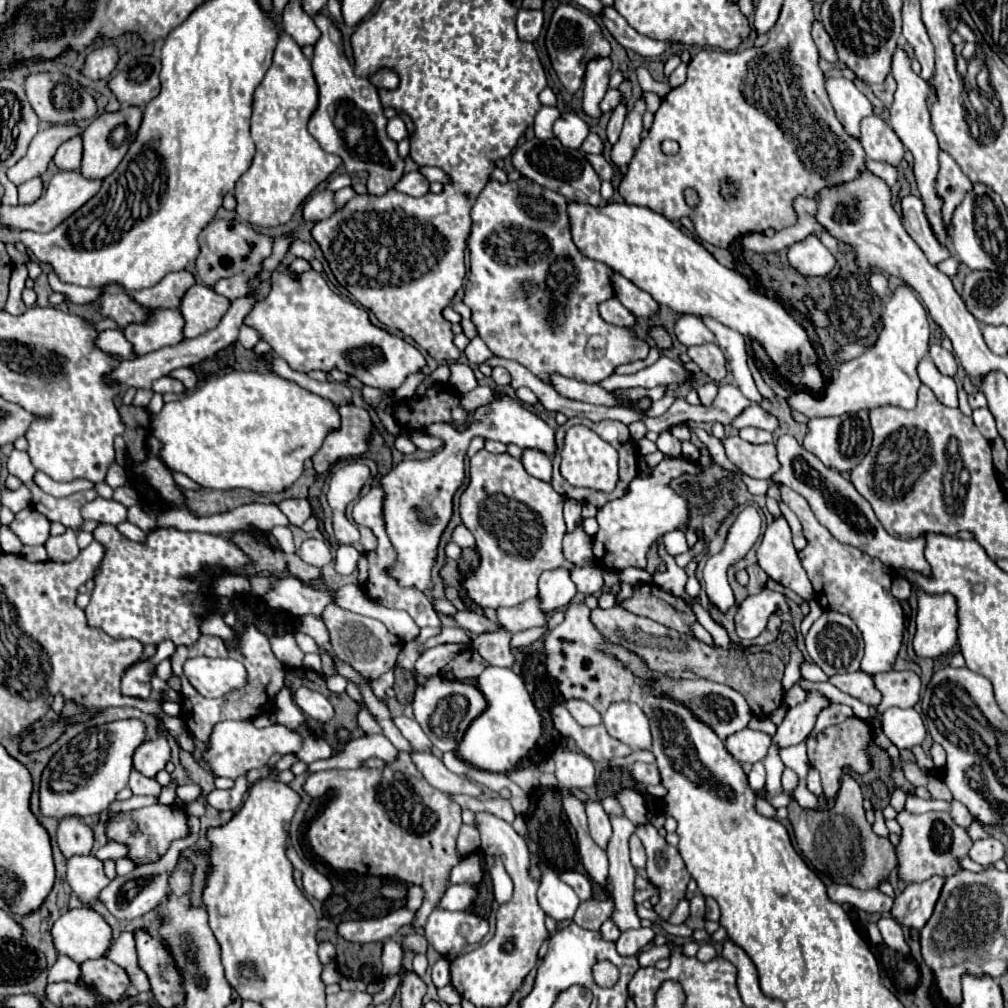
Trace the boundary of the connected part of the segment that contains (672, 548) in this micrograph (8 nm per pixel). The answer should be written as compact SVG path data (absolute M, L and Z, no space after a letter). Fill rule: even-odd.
M670 531L662 537L662 541L664 541L666 551L670 555L680 555L680 553L688 551L688 541L686 541L686 535L682 531Z

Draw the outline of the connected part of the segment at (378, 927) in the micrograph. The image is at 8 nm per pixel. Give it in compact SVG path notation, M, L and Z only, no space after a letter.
M400 907L386 917L380 919L360 919L360 921L344 921L338 925L338 935L352 943L370 943L384 941L394 937L402 927L414 925L414 911L408 907Z

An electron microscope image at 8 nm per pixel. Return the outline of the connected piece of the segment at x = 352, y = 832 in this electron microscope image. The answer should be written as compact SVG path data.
M398 751L398 757L386 763L382 769L328 769L312 773L306 781L306 791L312 798L324 796L331 788L336 795L308 828L308 841L314 853L334 869L394 877L406 883L422 885L426 889L426 899L424 913L418 915L418 925L424 925L426 917L446 891L450 871L462 859L456 849L456 837L462 825L460 805L454 803L446 793L436 791L436 787L426 783L406 751Z

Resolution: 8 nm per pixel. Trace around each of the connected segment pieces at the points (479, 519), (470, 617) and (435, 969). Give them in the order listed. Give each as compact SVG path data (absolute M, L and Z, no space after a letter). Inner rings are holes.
M482 449L476 453L476 457L470 459L470 483L460 495L460 517L462 517L462 523L474 535L476 551L480 557L478 567L472 573L468 573L462 581L462 587L466 589L466 595L470 597L470 601L480 605L482 609L512 607L530 597L536 597L536 583L542 571L556 569L556 567L572 569L570 563L564 563L564 557L560 551L562 529L566 529L562 507L564 507L564 497L558 495L550 483L528 475L522 463L512 455L508 453L494 455Z
M456 611L454 615L448 615L450 619L454 619L462 629L468 629L474 635L480 635L484 631L492 631L492 627L496 627L496 623L488 621L484 615L478 615L474 611Z
M440 957L434 965L432 965L432 981L436 987L444 987L450 983L450 965L444 957Z

